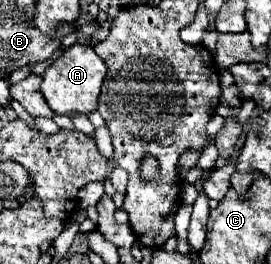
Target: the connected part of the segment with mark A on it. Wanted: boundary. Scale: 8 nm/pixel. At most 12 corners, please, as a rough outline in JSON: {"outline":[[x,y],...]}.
{"outline":[[72,44],[42,76],[56,114],[98,104],[106,64],[88,44]]}

